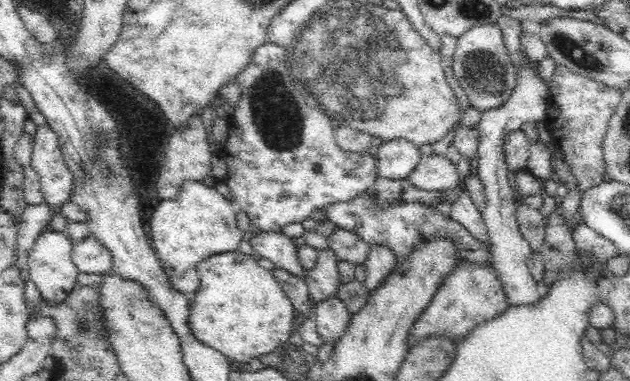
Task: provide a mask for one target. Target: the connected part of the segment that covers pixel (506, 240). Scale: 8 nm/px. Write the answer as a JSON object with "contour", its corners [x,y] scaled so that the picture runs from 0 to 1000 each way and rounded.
{"contour":[[[840,55],[827,58],[825,115],[829,163],[817,176],[819,220],[806,262],[797,278],[763,297],[763,312],[757,328],[762,341],[762,373],[759,381],[760,436],[757,462],[768,488],[771,541],[762,551],[768,593],[775,606],[778,635],[775,643],[779,667],[778,693],[784,703],[789,732],[795,738],[802,761],[803,785],[813,803],[825,798],[844,798],[859,782],[859,748],[846,732],[837,696],[837,672],[844,664],[843,651],[824,609],[821,583],[821,530],[813,504],[805,441],[798,373],[805,352],[825,339],[835,320],[863,318],[868,270],[871,262],[871,231],[854,189],[854,163],[868,142],[865,115],[846,76]]]}

